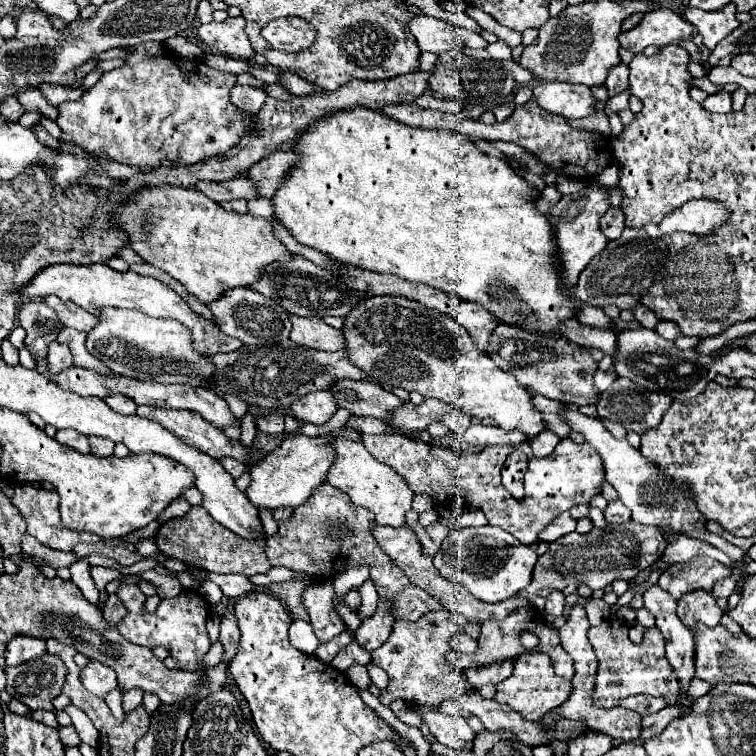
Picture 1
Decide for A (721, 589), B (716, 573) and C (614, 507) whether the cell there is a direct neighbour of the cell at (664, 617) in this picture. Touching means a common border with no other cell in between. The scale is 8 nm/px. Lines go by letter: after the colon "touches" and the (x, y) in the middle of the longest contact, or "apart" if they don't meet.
A: apart
B: touches (667, 591)
C: apart

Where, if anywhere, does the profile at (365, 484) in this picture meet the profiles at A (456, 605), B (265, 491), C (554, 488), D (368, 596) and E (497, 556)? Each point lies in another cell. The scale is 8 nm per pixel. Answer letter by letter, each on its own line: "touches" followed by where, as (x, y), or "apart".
A: touches (388, 525)
B: touches (333, 459)
C: touches (388, 466)
D: apart
E: apart

